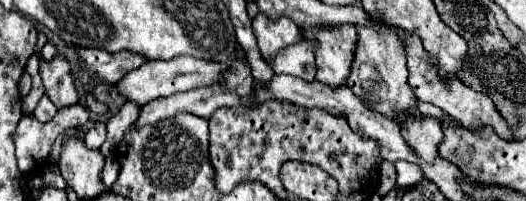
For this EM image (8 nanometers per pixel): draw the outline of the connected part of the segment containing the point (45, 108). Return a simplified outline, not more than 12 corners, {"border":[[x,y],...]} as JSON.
{"border":[[43,95],[33,111],[41,123],[47,123],[57,113],[57,107]]}

